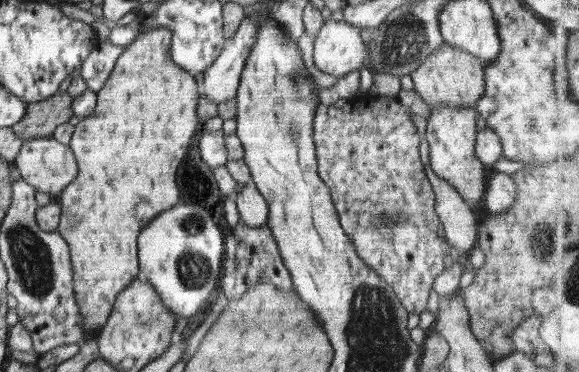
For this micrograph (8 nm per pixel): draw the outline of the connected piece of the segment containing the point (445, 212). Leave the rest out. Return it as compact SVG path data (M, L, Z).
M429 163L424 173L435 193L435 213L439 215L448 243L459 251L461 259L467 261L478 239L479 222L475 214L464 202L455 187L434 175Z

